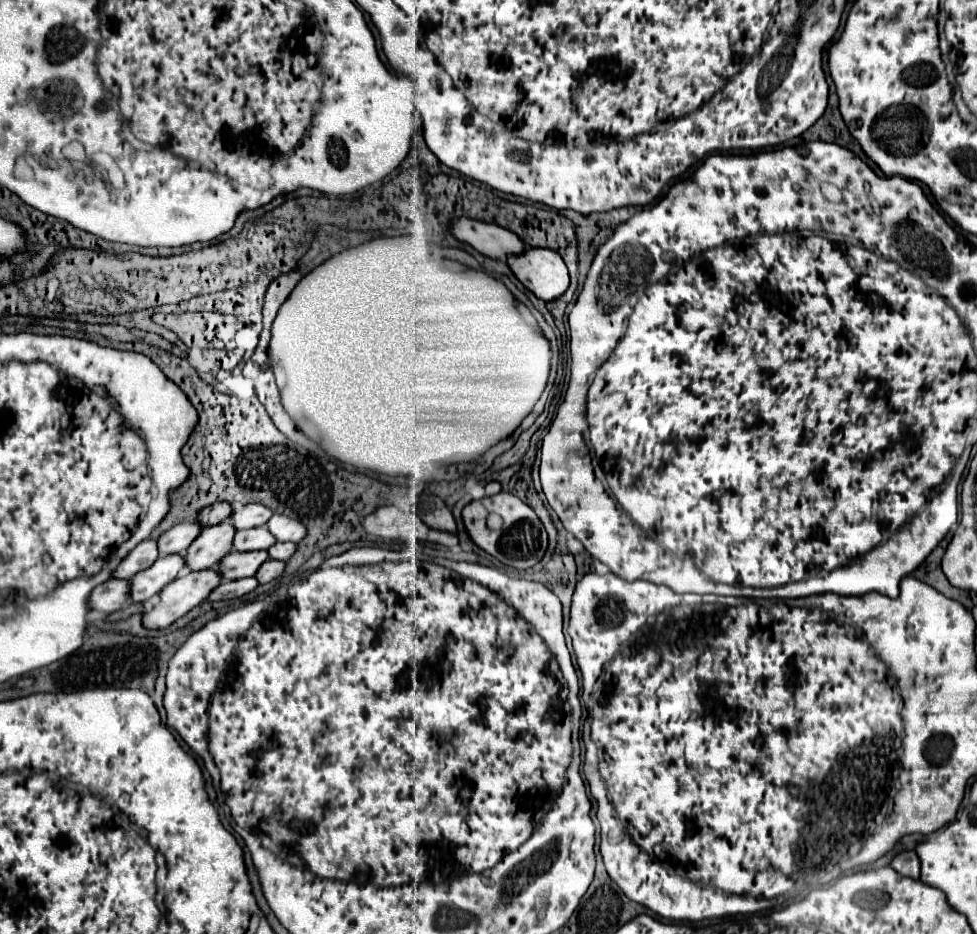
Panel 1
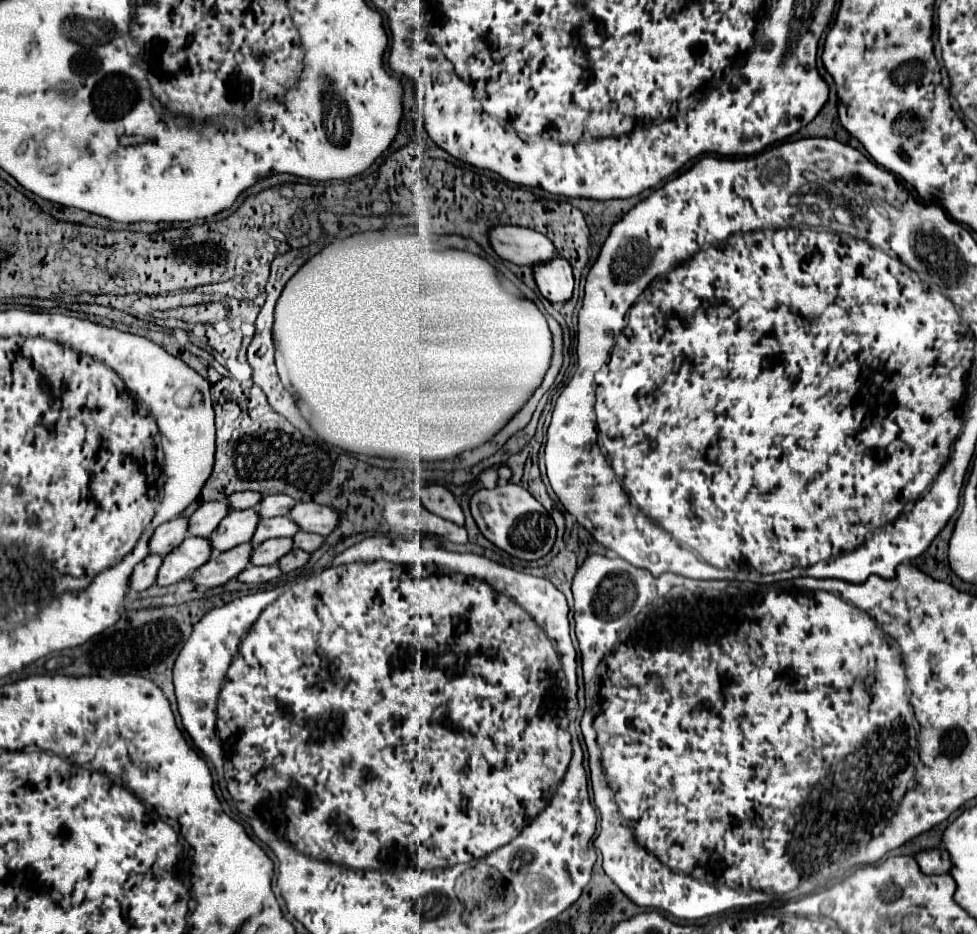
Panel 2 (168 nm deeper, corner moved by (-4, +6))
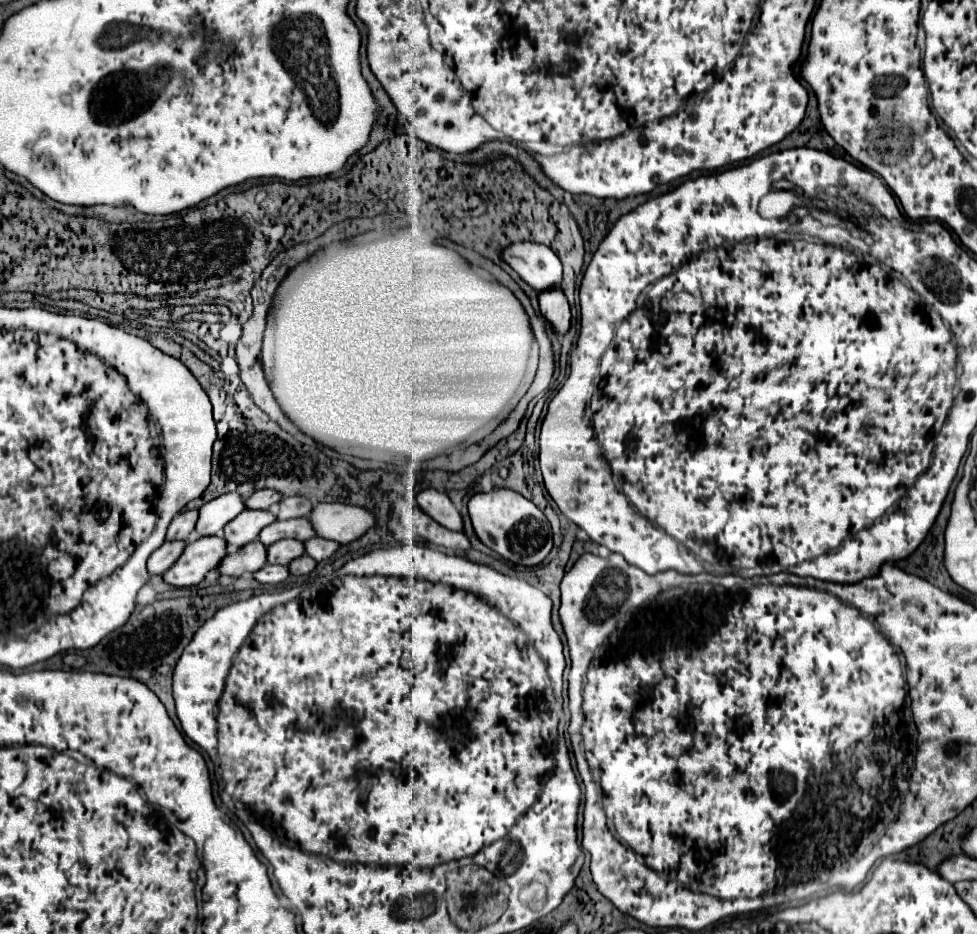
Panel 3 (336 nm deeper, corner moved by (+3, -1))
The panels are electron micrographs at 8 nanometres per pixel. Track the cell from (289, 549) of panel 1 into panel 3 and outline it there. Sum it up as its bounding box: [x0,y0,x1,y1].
[304,536,338,562]

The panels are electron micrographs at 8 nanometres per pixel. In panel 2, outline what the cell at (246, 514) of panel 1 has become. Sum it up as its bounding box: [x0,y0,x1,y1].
[257,495,295,517]

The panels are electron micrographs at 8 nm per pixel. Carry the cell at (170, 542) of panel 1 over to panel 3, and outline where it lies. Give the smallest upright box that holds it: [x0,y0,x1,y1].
[194,494,244,536]

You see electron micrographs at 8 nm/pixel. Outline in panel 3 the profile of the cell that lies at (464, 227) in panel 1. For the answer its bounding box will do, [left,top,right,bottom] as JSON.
[502,242,562,292]

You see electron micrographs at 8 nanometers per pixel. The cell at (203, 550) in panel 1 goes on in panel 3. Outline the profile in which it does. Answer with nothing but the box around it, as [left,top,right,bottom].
[224,510,274,546]

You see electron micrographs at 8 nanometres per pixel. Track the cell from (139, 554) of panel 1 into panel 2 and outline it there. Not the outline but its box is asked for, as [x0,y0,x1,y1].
[151,517,189,555]

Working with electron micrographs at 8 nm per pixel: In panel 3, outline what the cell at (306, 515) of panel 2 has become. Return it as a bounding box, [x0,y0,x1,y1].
[306,504,374,544]

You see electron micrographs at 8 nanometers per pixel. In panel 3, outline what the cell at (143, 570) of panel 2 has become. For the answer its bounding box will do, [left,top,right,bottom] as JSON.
[148,542,184,576]

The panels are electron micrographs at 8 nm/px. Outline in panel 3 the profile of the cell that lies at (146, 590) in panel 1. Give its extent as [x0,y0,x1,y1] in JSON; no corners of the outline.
[164,536,226,588]

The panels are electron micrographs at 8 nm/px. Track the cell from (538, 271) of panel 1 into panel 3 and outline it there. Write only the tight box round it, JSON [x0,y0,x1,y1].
[538,288,570,336]

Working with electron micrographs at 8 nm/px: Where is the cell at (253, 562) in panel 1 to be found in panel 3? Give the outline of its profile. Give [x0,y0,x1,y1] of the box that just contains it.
[268,540,304,564]

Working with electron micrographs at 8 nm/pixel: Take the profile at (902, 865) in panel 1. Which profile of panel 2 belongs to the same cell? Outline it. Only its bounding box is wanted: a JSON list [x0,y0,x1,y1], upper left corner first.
[917,849,953,873]

